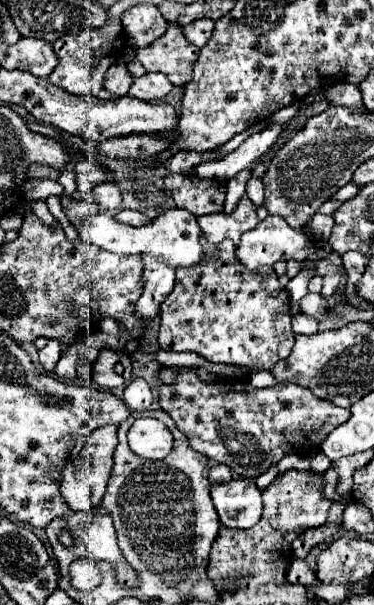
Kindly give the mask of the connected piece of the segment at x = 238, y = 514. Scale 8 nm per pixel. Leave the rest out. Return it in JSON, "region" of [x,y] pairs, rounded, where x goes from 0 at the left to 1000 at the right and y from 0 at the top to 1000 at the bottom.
{"region":[[[620,792],[610,798],[578,798],[561,802],[561,821],[572,831],[572,841],[588,855],[588,864],[604,871],[636,871],[636,874],[668,874],[690,864],[701,851],[701,821],[695,808],[668,792]]]}

